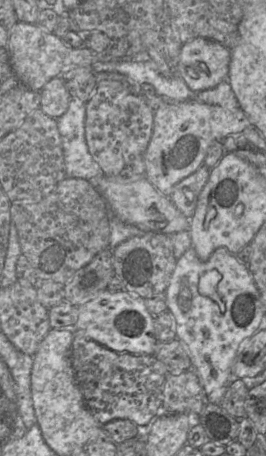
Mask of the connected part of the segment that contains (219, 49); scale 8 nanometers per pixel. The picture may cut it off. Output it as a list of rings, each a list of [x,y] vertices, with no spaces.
[[[197,37],[183,44],[177,74],[193,92],[211,89],[226,80],[231,60],[230,48]]]

